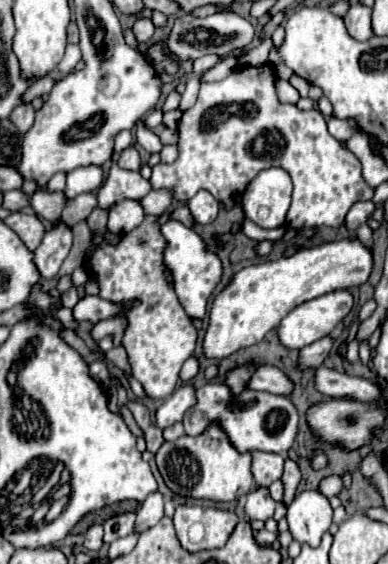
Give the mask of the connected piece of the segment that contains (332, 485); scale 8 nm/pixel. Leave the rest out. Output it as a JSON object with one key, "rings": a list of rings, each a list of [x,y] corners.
{"rings":[[[328,476],[320,482],[320,492],[322,492],[326,498],[338,496],[340,490],[342,490],[342,480],[340,480],[339,476]]]}

